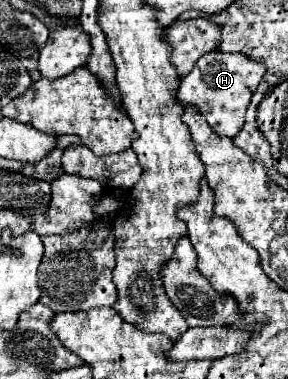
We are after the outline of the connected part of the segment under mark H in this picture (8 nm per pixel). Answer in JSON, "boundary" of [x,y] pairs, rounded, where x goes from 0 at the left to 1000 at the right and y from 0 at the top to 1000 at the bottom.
{"boundary":[[[726,135],[677,166],[663,193],[628,208],[628,224],[615,235],[615,261],[628,277],[677,277],[712,303],[726,335],[753,356],[816,361],[816,351],[830,351],[830,340],[844,335],[844,303],[858,293],[872,251],[906,219],[913,193],[920,193],[913,166],[872,161],[865,150]]]}

